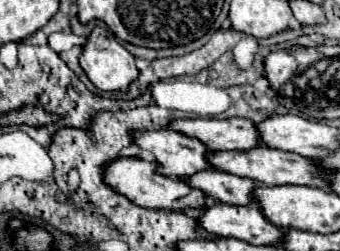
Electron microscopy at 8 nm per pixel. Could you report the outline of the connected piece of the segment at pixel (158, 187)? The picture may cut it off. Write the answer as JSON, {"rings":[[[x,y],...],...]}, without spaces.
{"rings":[[[119,157],[107,163],[105,171],[103,171],[103,183],[113,189],[115,193],[127,197],[131,203],[139,205],[139,207],[147,207],[147,209],[171,209],[171,211],[179,211],[179,209],[201,209],[205,203],[205,195],[199,189],[189,187],[183,179],[169,179],[163,177],[159,173],[155,173],[157,165],[143,161],[139,157]]]}

